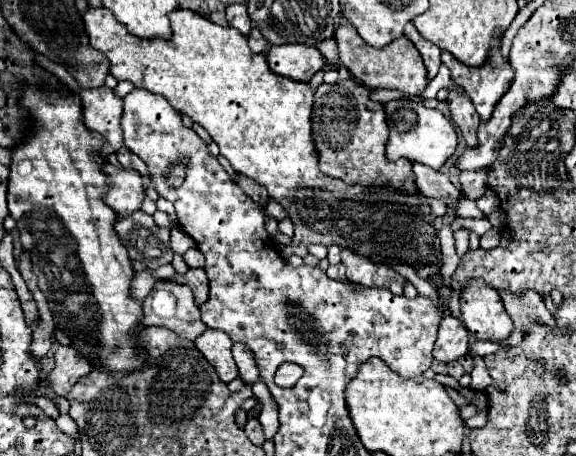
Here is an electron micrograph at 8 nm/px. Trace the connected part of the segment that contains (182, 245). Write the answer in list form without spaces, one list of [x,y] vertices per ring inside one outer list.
[[[181,229],[171,230],[171,248],[176,254],[183,255],[188,249],[196,247],[196,242],[192,237],[185,234]]]

